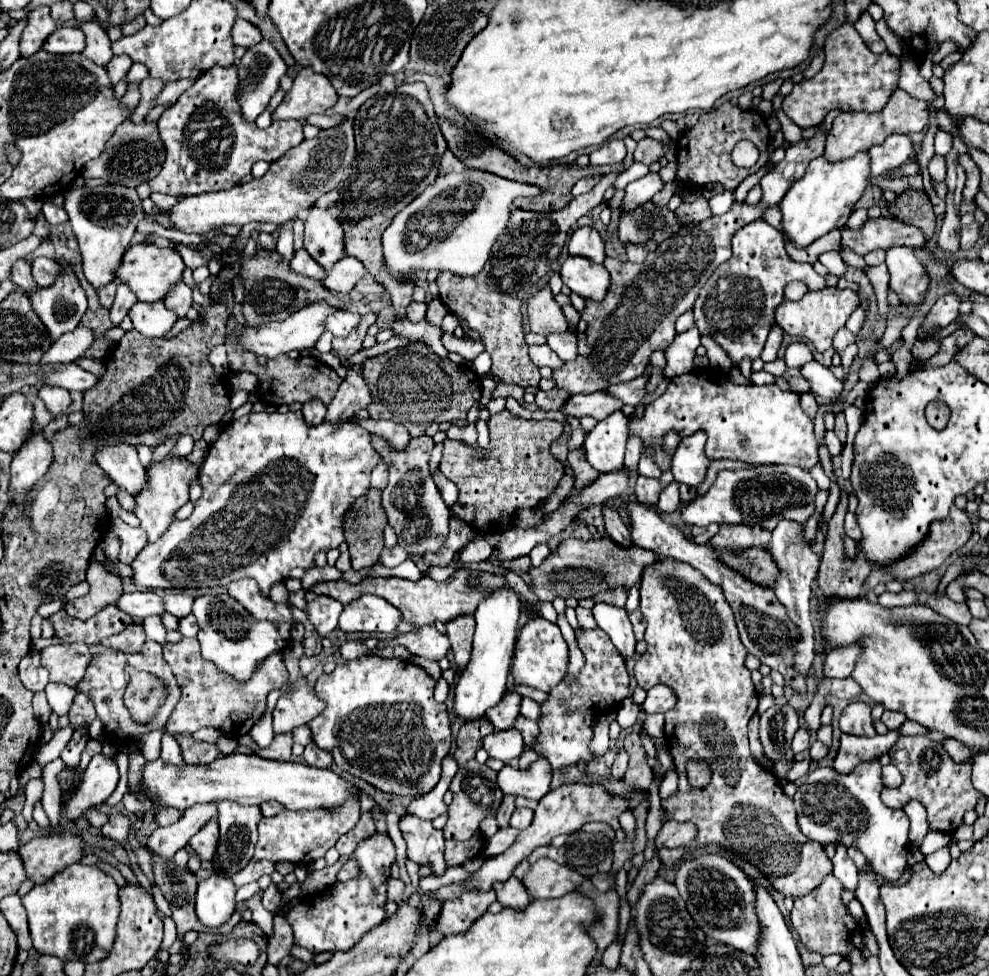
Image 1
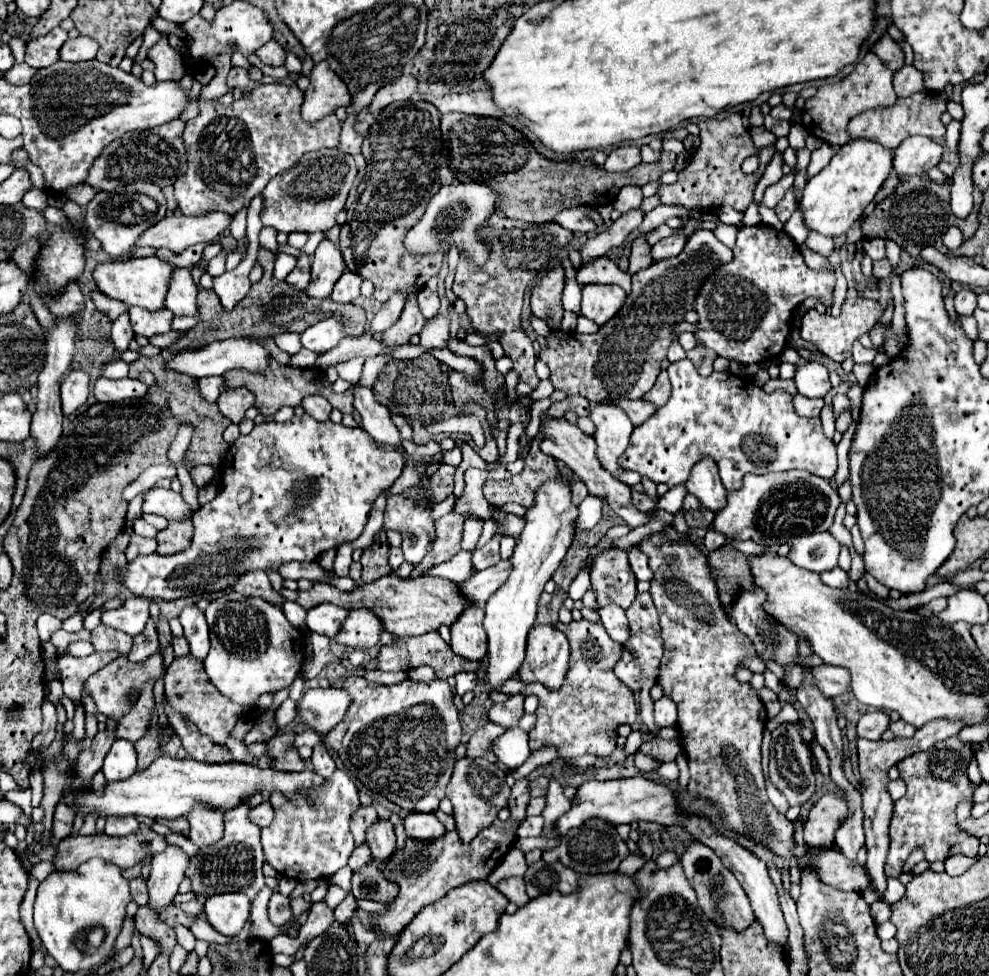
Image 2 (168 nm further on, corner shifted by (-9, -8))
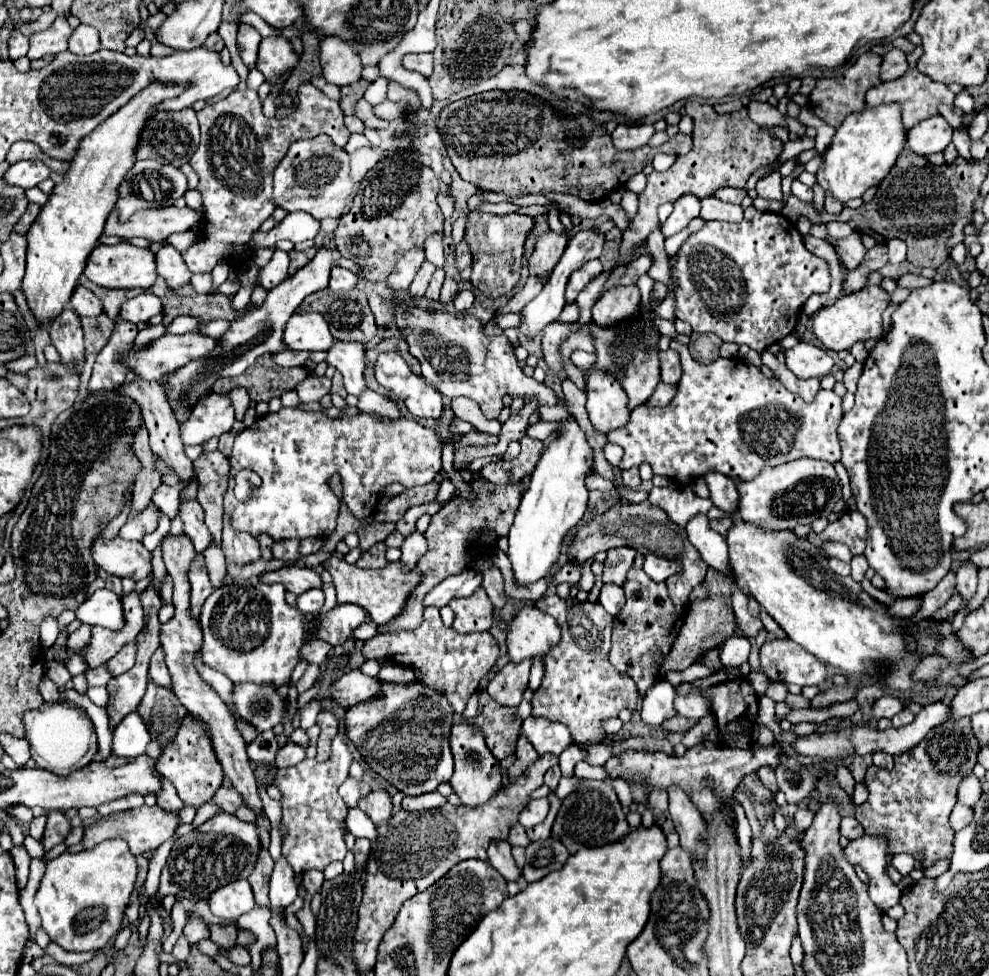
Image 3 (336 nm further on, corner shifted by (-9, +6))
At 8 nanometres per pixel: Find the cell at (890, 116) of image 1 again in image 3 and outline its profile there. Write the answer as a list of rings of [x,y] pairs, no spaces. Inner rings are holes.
[[[910,68],[908,74],[904,74],[900,80],[882,82],[882,84],[870,88],[868,94],[866,94],[866,106],[868,108],[876,108],[876,106],[882,106],[882,104],[900,104],[902,106],[902,124],[904,124],[904,128],[912,128],[918,122],[940,114],[938,112],[940,104],[952,106],[954,104],[954,96],[956,94],[952,94],[948,90],[948,86],[944,86],[940,82],[934,82],[926,74],[922,74],[918,68]]]

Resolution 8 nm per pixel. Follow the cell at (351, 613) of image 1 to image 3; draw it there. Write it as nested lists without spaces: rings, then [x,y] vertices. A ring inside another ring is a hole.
[[[336,604],[328,614],[322,616],[318,624],[318,638],[330,642],[332,646],[342,646],[352,632],[364,624],[366,610],[356,604]]]

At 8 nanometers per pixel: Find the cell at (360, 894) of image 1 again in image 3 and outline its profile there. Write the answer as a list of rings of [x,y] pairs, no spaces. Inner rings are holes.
[[[386,790],[370,792],[358,802],[358,808],[366,812],[376,826],[382,826],[384,822],[388,822],[388,818],[392,818],[392,800]]]

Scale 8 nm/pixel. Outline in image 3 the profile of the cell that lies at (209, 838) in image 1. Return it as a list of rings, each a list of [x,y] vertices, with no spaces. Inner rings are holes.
[[[194,716],[184,718],[184,724],[178,730],[174,742],[170,746],[166,746],[164,752],[160,754],[156,768],[160,770],[160,774],[164,778],[168,778],[176,786],[180,800],[186,806],[194,806],[194,808],[200,808],[202,804],[210,802],[214,798],[214,794],[218,792],[218,788],[222,786],[222,780],[224,780],[224,772],[216,760],[210,738],[206,736],[200,720]]]

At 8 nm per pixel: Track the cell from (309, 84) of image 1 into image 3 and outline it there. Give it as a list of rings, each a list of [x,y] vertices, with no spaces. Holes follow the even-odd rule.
[[[328,36],[322,40],[320,66],[322,66],[322,78],[328,84],[336,86],[346,86],[360,80],[362,72],[358,54],[336,36]]]

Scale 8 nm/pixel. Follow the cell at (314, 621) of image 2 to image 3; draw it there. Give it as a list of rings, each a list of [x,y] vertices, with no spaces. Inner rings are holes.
[[[312,588],[298,596],[298,610],[300,612],[320,612],[324,606],[324,592],[318,588]]]

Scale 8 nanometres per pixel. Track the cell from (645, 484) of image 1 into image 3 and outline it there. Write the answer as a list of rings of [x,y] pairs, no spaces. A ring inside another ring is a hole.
[[[638,468],[622,470],[620,476],[622,476],[624,486],[628,486],[628,488],[632,488],[632,490],[638,490],[638,488],[640,488],[640,482],[642,482],[642,480],[640,480],[640,476],[638,476]]]

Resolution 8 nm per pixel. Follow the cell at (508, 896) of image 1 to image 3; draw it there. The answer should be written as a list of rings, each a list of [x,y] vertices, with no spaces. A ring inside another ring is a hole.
[[[506,840],[492,842],[488,848],[488,862],[508,880],[508,882],[518,882],[522,872],[516,866],[512,854],[510,854],[510,844]]]

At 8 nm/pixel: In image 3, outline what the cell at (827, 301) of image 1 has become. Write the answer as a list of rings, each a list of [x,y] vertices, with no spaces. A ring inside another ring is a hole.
[[[864,286],[864,290],[852,292],[836,300],[832,306],[824,306],[812,316],[812,328],[816,338],[830,350],[850,350],[854,342],[878,338],[882,334],[882,312],[890,304],[890,294],[880,286]]]

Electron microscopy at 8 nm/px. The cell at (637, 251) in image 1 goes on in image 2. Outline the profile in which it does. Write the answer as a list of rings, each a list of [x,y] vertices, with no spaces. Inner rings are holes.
[[[672,234],[672,236],[664,238],[664,240],[660,240],[660,242],[652,248],[654,260],[664,260],[664,258],[678,256],[678,254],[684,250],[686,240],[688,240],[688,236],[684,236],[684,234]]]

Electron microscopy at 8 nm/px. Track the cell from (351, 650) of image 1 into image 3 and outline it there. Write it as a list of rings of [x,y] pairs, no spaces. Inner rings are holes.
[[[386,662],[378,672],[378,680],[382,680],[382,682],[410,682],[410,680],[414,680],[414,672],[412,672],[412,668],[404,668],[400,664]]]

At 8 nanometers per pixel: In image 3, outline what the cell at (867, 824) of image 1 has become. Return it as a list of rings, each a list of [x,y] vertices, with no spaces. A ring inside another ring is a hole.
[[[798,810],[798,812],[794,814],[792,832],[794,832],[794,834],[802,834],[804,830],[808,830],[808,826],[812,824],[812,818],[814,818],[814,812],[812,812],[812,810]]]

